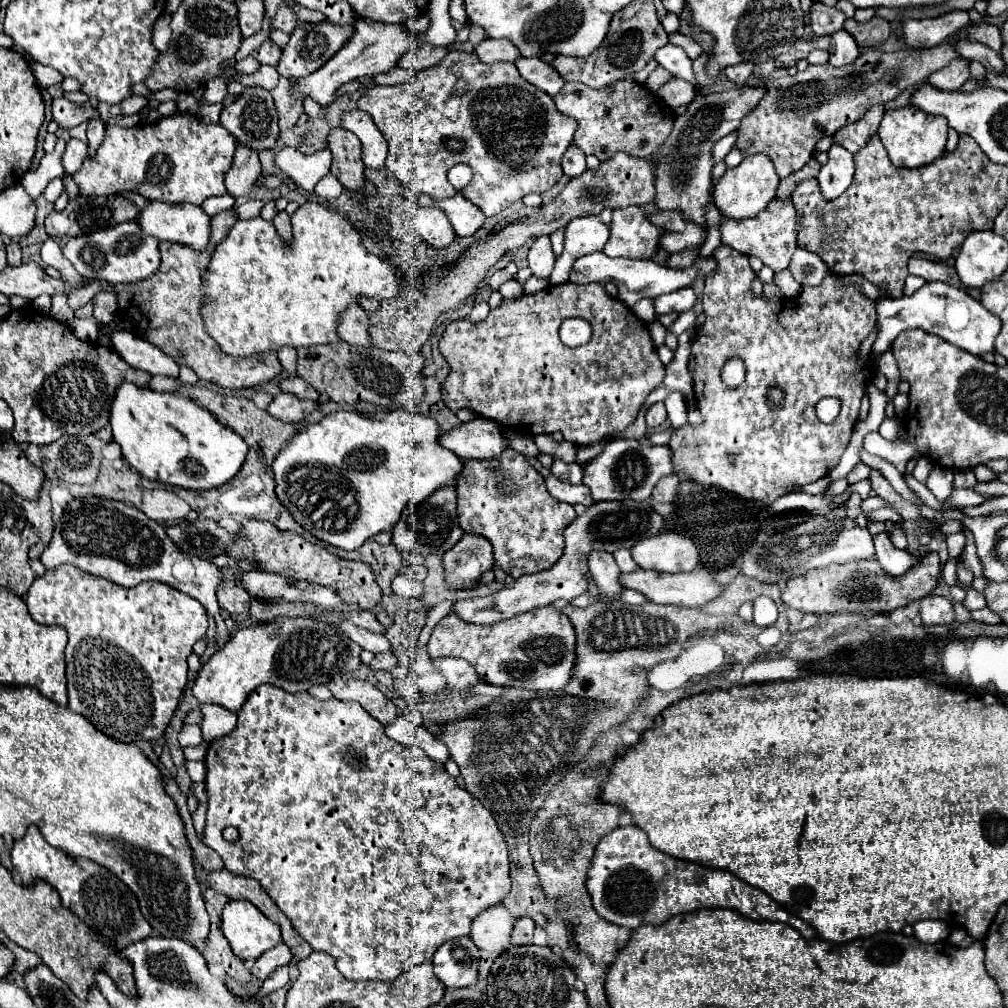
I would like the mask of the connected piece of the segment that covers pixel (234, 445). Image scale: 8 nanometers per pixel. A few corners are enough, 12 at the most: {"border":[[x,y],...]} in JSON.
{"border":[[122,383],[112,437],[150,481],[218,489],[238,433],[176,393]]}

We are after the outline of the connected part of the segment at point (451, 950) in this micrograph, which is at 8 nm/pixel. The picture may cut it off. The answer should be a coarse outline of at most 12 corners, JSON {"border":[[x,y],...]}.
{"border":[[470,937],[440,945],[434,973],[450,989],[478,977],[480,951]]}

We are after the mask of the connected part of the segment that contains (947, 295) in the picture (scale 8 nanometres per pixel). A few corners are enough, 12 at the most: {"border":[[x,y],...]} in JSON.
{"border":[[926,283],[874,299],[880,355],[924,329],[972,355],[994,351],[1002,321],[962,289]]}

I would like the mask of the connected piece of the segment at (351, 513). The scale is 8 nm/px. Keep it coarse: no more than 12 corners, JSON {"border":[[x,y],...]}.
{"border":[[410,411],[330,413],[272,463],[276,495],[344,551],[454,483]]}

